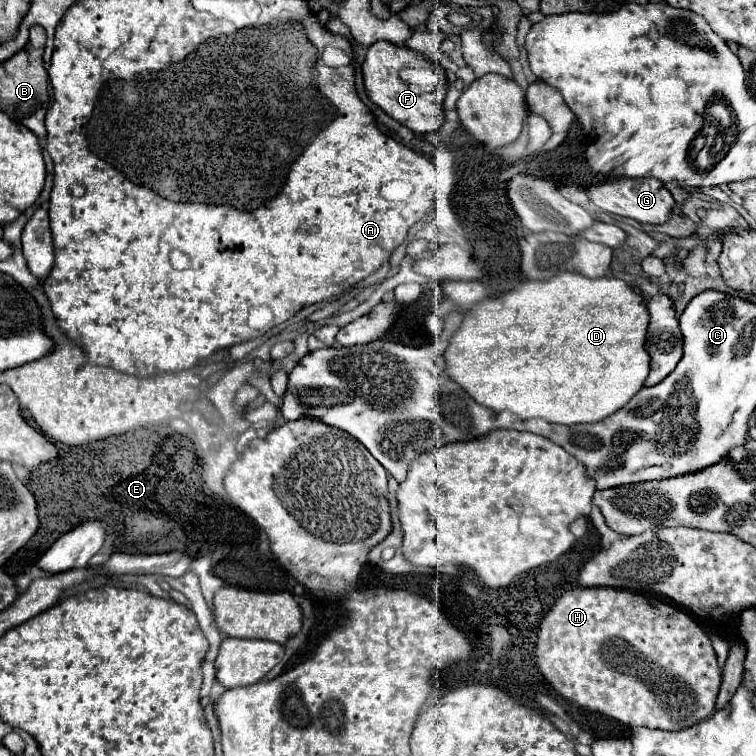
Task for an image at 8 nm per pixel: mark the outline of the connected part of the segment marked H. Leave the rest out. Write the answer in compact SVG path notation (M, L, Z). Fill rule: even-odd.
M616 588L564 592L540 622L536 666L566 700L626 726L668 732L712 716L722 682L708 633L686 610Z

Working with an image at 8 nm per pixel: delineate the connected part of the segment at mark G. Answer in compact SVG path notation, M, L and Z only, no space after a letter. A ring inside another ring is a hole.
M608 178L606 182L590 186L586 190L586 194L600 210L632 218L640 224L664 224L672 212L672 206L674 206L672 194L664 188L664 184L660 180L654 180L654 178L636 178L636 180Z

